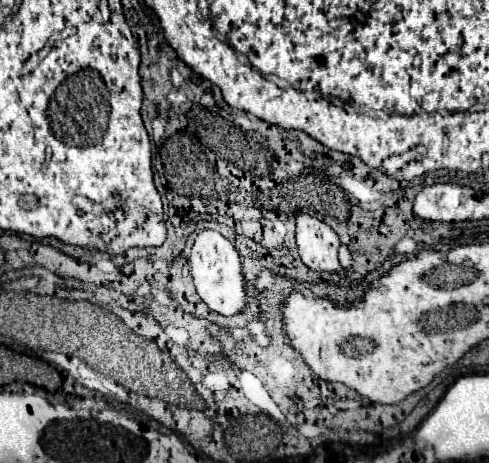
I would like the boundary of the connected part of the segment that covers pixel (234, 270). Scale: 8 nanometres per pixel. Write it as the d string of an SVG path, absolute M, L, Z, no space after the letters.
M215 230L199 232L189 254L189 266L197 293L209 310L221 316L233 316L247 310L247 280L241 270L241 256L231 240Z

